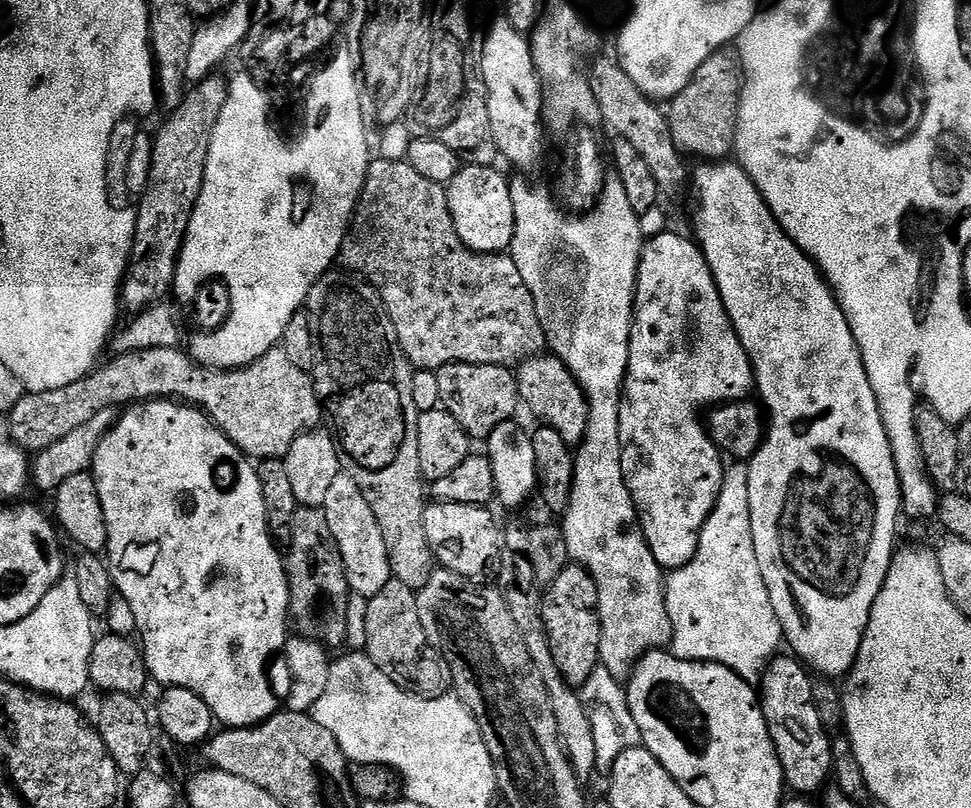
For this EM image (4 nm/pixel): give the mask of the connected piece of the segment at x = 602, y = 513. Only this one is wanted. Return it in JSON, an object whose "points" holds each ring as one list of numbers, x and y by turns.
{"points":[[608,178,604,181,604,188,591,210,585,216,567,216,563,212,565,209,558,203,557,197,552,196,544,188,535,188,528,180,511,181,512,197,514,198,514,238,510,255,514,266,518,266,518,274,522,274,522,282,530,290,534,298,534,306,538,310,538,318,542,322,544,331,544,343,547,351,574,374,574,378,580,383,580,389,588,400,588,425,584,439,580,441,575,449,576,465,574,466,574,482,572,483,572,493,568,508,562,514,562,527,564,538,566,540,566,550,568,551,569,561,573,564,581,564,598,588,598,610,600,611,600,664,604,665,610,674,617,678,627,678,631,676,633,668,644,657,647,652,655,652,663,649,672,643,672,623,670,614,666,610,666,598,664,589,666,587,665,573,660,573,660,564,656,561,656,556,652,553,653,545,644,536,640,528,640,519,636,517,636,507,630,498,630,490,626,486,626,478,622,474,622,442,620,441,620,431,618,430,618,418,620,417,620,398,624,390,624,379,628,373,628,359,630,358,630,338,632,337,632,315,636,309,636,279,640,269,640,255,646,243,646,235,640,229,641,217,630,206,626,198,626,190,622,186,619,178]]}

